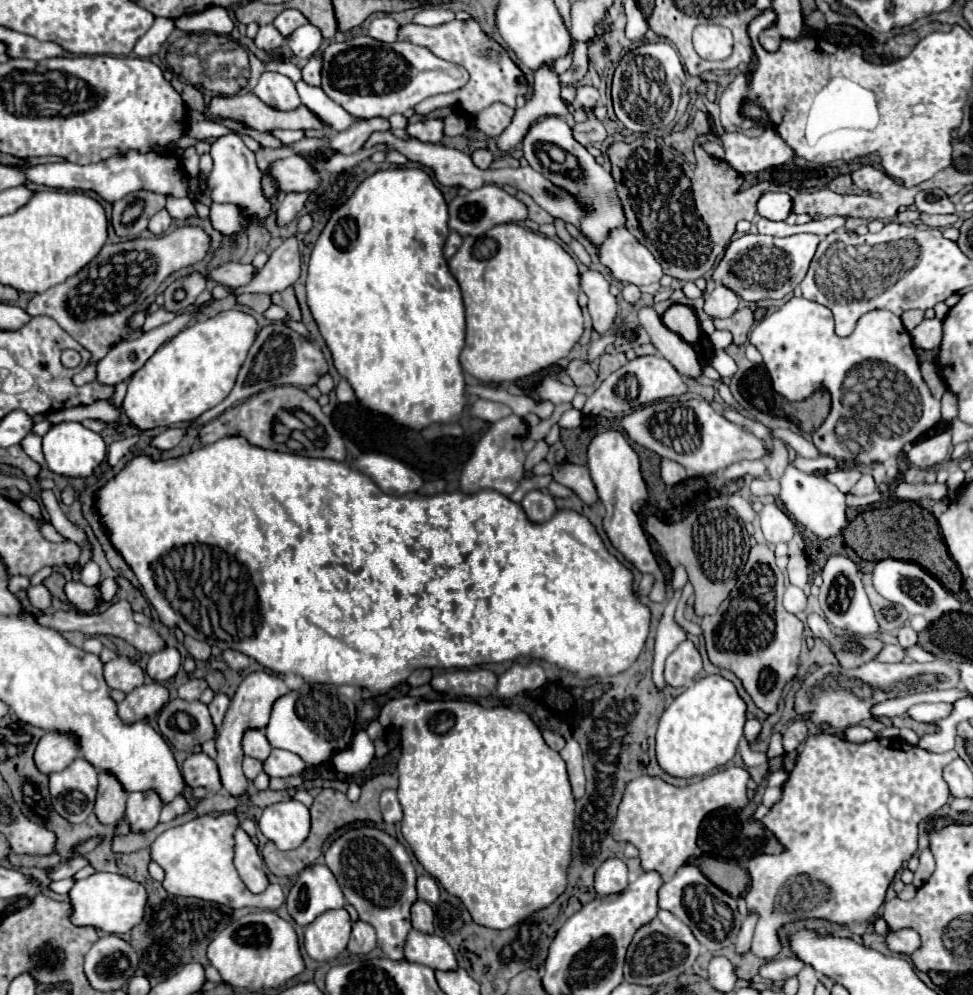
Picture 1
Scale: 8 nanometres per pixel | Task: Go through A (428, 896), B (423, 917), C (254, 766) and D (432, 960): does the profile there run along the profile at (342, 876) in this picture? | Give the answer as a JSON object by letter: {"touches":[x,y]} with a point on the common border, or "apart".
{"A":{"touches":[416,888]},"B":{"touches":[410,914]},"C":"apart","D":{"touches":[404,944]}}

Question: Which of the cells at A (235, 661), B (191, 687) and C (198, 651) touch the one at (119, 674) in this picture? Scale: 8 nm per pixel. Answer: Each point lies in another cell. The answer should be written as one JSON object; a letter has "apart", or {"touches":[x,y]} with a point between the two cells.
{"A":"apart","B":"apart","C":"apart"}

